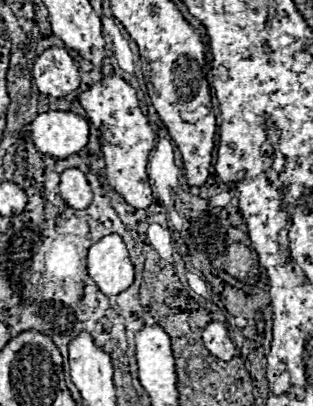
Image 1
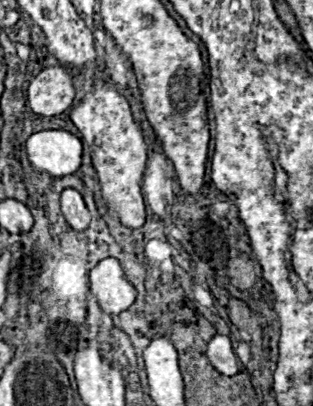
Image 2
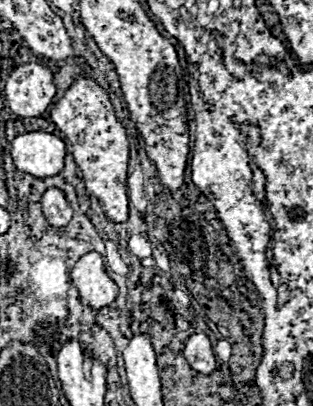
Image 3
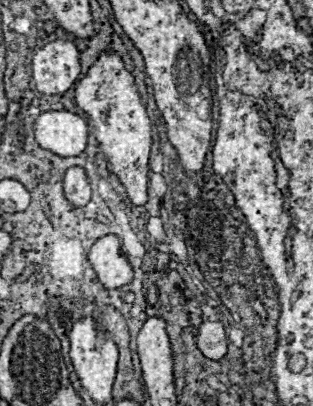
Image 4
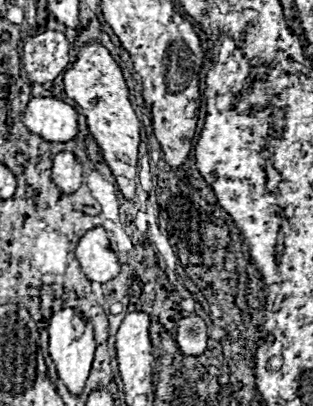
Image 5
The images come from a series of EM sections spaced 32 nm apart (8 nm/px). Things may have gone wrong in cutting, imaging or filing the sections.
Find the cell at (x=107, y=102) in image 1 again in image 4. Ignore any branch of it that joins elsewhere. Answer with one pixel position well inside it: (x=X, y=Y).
(x=108, y=94)

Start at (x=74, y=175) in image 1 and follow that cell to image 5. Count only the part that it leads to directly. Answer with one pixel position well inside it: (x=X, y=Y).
(x=67, y=171)

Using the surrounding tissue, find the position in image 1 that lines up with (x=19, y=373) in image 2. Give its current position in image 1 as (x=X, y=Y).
(x=15, y=352)

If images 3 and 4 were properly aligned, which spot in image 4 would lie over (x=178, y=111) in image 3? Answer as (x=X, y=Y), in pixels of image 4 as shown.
(x=202, y=98)

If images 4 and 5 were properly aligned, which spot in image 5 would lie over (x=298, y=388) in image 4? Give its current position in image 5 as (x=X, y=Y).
(x=275, y=387)

